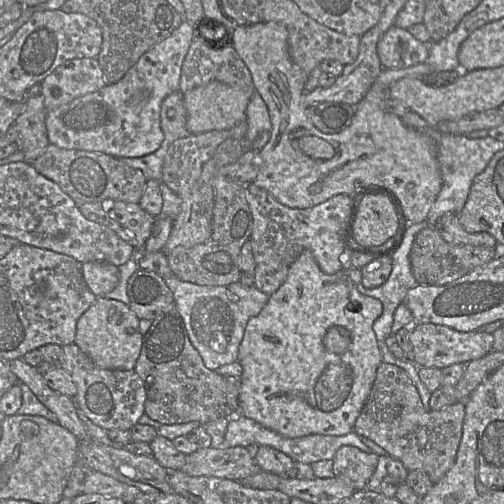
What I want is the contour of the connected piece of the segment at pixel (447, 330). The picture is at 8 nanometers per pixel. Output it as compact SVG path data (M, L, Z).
M432 323L413 324L409 337L418 367L443 369L452 364L467 364L480 359L492 351L492 333L481 331L460 332L444 325Z

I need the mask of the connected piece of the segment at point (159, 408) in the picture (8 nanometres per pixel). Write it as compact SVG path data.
M174 302L168 308L152 321L149 330L143 335L140 355L133 368L142 379L146 390L144 414L162 425L182 424L190 421L197 421L203 425L222 417L236 416L239 414L240 378L220 375L208 369L199 352L192 345Z

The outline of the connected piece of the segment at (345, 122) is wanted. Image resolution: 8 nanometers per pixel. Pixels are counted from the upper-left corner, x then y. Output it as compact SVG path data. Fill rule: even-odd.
M322 102L307 107L307 114L319 130L335 134L351 124L355 114L355 106L340 102Z

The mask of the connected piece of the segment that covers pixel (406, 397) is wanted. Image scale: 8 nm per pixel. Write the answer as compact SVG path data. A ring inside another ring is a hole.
M382 362L353 431L374 441L387 455L398 459L406 470L424 471L435 484L455 463L464 417L465 402L456 402L440 410L426 410L407 372L396 365Z

